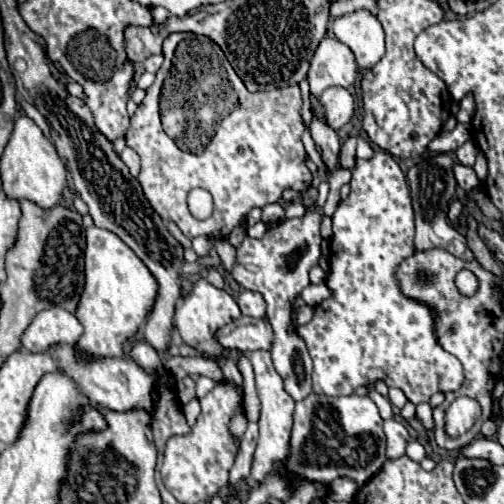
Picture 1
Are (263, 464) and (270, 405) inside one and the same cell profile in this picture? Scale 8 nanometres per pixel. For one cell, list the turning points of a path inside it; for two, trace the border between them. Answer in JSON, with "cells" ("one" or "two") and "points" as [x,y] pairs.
{"cells":"one","points":[[264,434]]}

